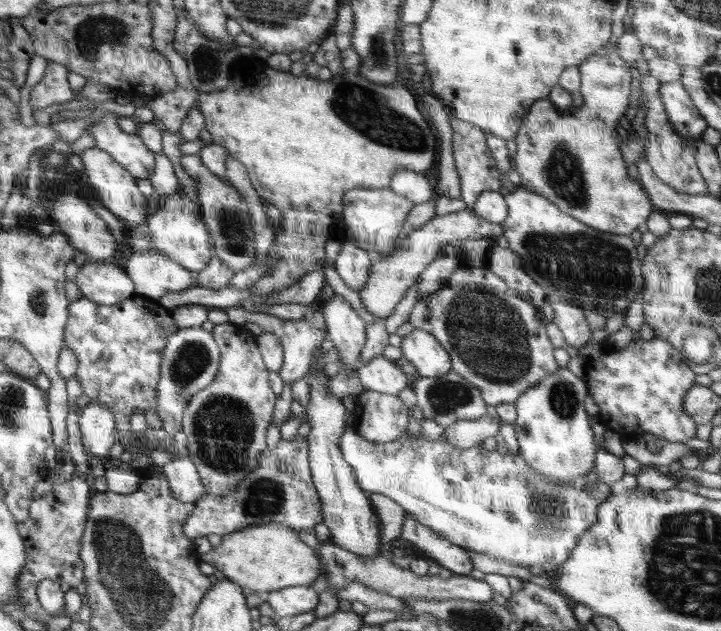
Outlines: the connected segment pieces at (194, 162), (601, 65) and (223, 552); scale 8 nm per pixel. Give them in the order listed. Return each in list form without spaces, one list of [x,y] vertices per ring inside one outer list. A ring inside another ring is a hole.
[[[199,154],[182,155],[181,165],[184,172],[197,180],[197,197],[201,206],[203,222],[209,231],[212,253],[235,272],[248,268],[255,262],[256,244],[249,219],[250,208],[246,199],[238,192],[223,191],[224,181],[222,182],[220,177],[212,176],[212,173],[204,166]]]
[[[610,51],[604,56],[593,55],[578,65],[581,73],[581,87],[579,91],[584,97],[584,105],[561,112],[551,104],[548,98],[536,100],[524,115],[522,126],[515,139],[517,151],[515,154],[515,168],[520,176],[520,186],[544,196],[553,202],[562,212],[567,212],[582,224],[597,231],[610,232],[616,235],[630,236],[637,228],[645,224],[652,214],[652,203],[638,179],[630,179],[628,165],[622,158],[618,147],[619,139],[616,128],[619,120],[628,108],[632,87],[632,70],[616,51]]]
[[[267,522],[224,535],[218,547],[212,547],[210,552],[198,555],[202,563],[212,565],[230,582],[239,584],[249,592],[269,593],[292,586],[312,585],[320,574],[319,558],[300,539],[299,533],[300,531],[284,524]]]

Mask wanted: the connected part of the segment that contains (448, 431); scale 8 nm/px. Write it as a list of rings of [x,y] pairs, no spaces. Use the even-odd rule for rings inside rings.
[[[489,414],[476,420],[473,418],[456,420],[444,430],[444,436],[454,448],[460,448],[460,450],[474,448],[474,446],[482,445],[486,438],[496,437],[501,423],[502,420],[498,415]]]

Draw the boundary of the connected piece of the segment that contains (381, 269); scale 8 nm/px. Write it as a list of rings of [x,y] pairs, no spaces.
[[[466,208],[444,216],[436,215],[418,230],[410,232],[406,238],[397,238],[394,241],[395,249],[389,255],[384,253],[373,255],[368,280],[359,290],[365,309],[375,317],[385,319],[393,313],[406,290],[419,282],[425,267],[444,253],[448,245],[459,244],[463,240],[487,239],[494,242],[502,234],[504,234],[502,224],[488,222],[472,209]]]

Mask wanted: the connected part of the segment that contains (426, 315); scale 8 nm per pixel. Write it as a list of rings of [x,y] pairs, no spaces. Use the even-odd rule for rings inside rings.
[[[460,265],[440,290],[414,305],[409,322],[416,329],[431,332],[432,336],[446,347],[451,358],[451,370],[479,388],[485,403],[492,406],[515,403],[527,388],[539,383],[545,376],[555,373],[558,368],[552,354],[553,344],[548,338],[547,331],[543,329],[546,319],[537,307],[522,300],[516,289],[510,288],[503,278],[494,274],[486,265],[483,267]]]

